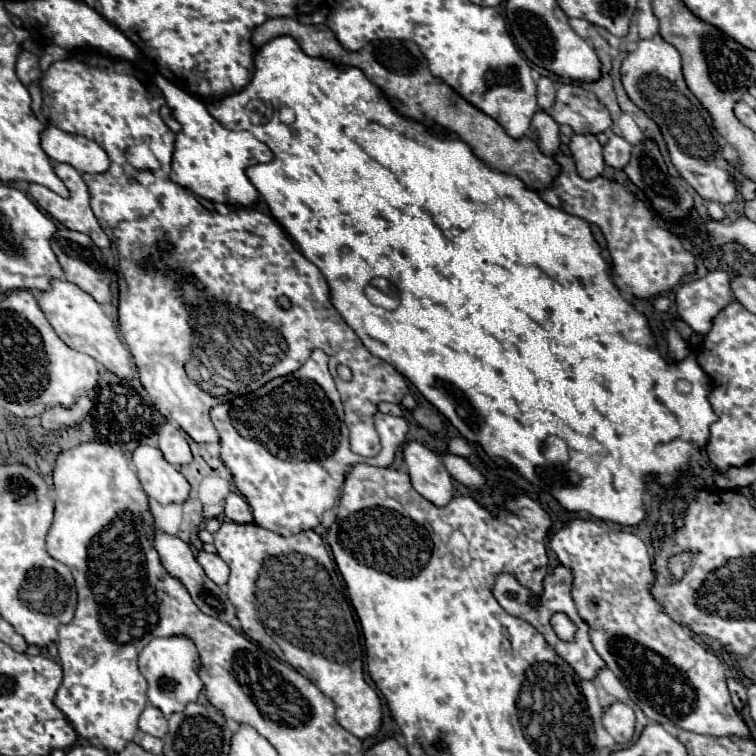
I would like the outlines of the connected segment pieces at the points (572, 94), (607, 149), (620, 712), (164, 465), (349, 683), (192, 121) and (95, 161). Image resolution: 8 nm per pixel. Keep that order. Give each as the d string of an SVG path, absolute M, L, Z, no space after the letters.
M564 81L556 91L550 115L560 125L570 125L574 133L602 133L612 127L610 111L578 83Z
M612 135L610 141L604 145L604 161L614 169L622 169L630 161L630 151L632 145L624 137Z
M614 703L604 713L602 725L618 745L628 745L634 735L634 711L624 703Z
M140 445L132 453L132 461L136 465L142 489L148 493L148 497L156 499L160 505L184 503L188 499L190 483L162 457L160 449Z
M224 521L214 533L214 547L218 557L224 559L224 563L230 567L228 597L236 607L242 631L264 647L270 647L270 641L274 641L282 651L280 659L290 663L294 669L304 671L306 679L310 679L326 697L336 703L336 721L346 731L350 731L358 739L374 735L382 719L380 699L362 677L360 633L344 593L344 581L340 587L338 567L330 557L322 537L314 531L302 531L292 537L282 537L254 523L238 525L234 521Z
M160 73L154 75L154 85L164 93L166 103L172 109L172 115L182 125L182 129L176 133L170 179L208 201L228 203L232 207L256 205L260 201L258 191L250 183L246 169L254 163L272 161L272 151L254 135L238 135L234 131L224 129L210 115L208 107L202 101L190 97L176 85L168 83L168 79L164 79Z
M48 127L42 133L42 149L52 161L68 163L80 173L104 173L110 167L106 151L92 139Z

